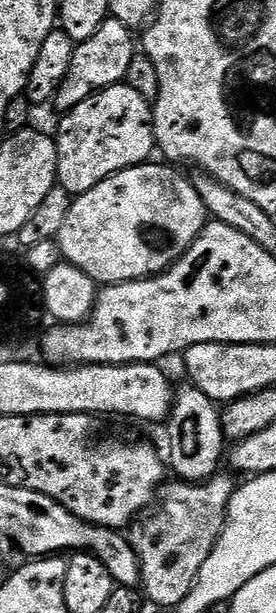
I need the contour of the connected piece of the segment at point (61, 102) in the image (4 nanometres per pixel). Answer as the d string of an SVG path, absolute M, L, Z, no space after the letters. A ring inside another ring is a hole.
M109 17L104 20L98 33L94 33L94 37L78 43L74 49L74 61L70 61L70 73L66 73L66 81L62 81L60 91L54 100L54 107L57 107L60 113L70 112L96 92L113 87L115 83L125 82L130 61L134 61L138 53L138 43L137 40L136 43L132 40L132 35L133 28Z

